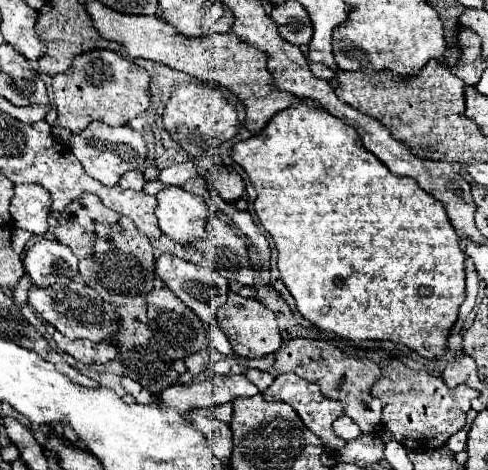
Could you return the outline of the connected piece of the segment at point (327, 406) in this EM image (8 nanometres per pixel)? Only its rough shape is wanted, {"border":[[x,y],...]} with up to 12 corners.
{"border":[[294,373],[278,375],[262,393],[292,405],[312,433],[340,451],[334,419],[346,405],[330,401]]}

